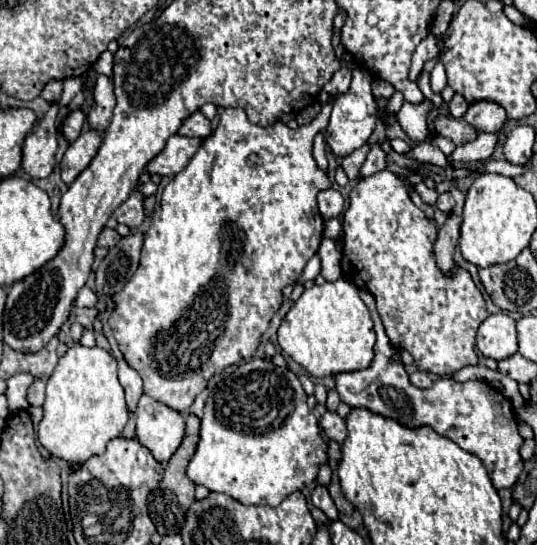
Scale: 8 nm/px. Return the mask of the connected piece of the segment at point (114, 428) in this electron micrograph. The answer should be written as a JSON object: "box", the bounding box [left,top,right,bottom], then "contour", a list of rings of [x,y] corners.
{"box":[38,345,128,465],"contour":[[[74,345],[60,357],[58,367],[46,383],[44,417],[38,427],[38,441],[54,457],[72,465],[86,463],[92,455],[104,451],[106,443],[120,437],[128,423],[124,389],[118,381],[116,359],[100,347]]]}

